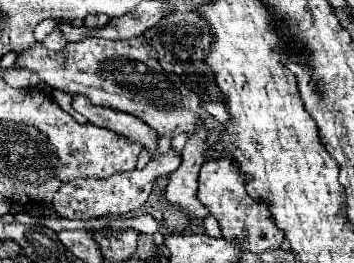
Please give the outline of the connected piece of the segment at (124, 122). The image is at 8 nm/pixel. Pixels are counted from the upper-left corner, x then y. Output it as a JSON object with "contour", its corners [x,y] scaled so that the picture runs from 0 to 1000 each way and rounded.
{"contour":[[[203,365],[203,411],[226,433],[243,441],[249,464],[322,494],[333,510],[362,517],[367,532],[384,532],[395,548],[407,548],[407,563],[429,586],[441,570],[446,548],[446,510],[412,479],[401,456],[390,456],[373,433],[350,433],[339,418],[311,418],[311,411],[288,411],[260,395],[254,380],[243,380],[237,365]]]}

